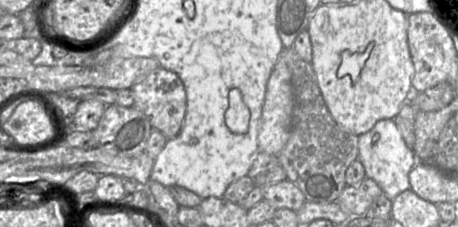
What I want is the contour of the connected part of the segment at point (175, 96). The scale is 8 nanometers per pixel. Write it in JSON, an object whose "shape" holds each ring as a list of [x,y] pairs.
{"shape":[[[157,68],[131,88],[134,95],[134,107],[141,111],[152,128],[159,130],[166,139],[178,135],[186,112],[186,91],[179,76],[170,70]]]}

